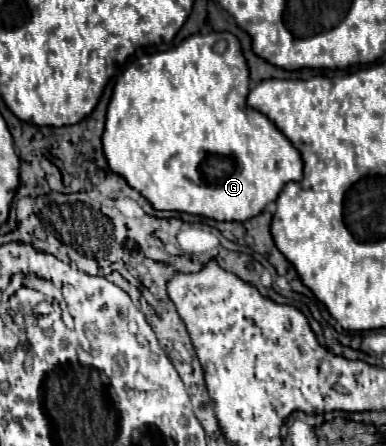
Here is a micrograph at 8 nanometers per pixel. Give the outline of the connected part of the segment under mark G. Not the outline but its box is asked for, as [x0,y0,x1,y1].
[102,32,304,220]

